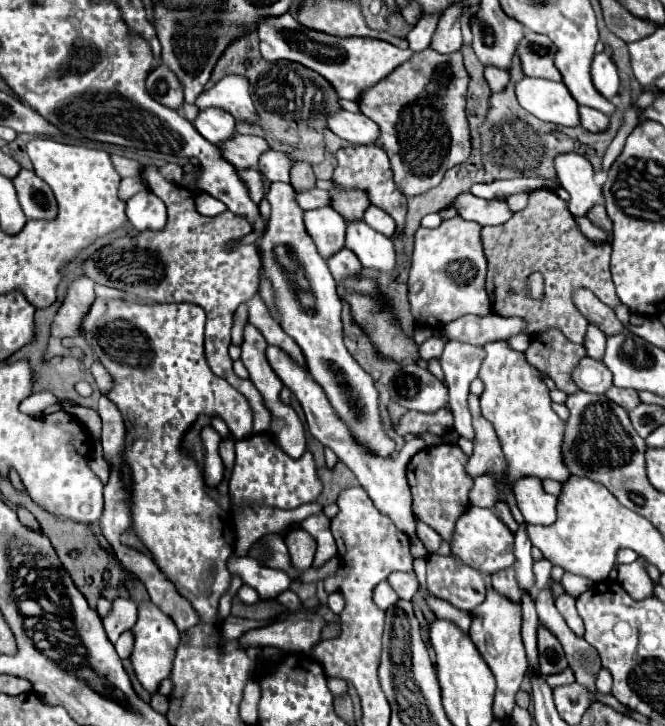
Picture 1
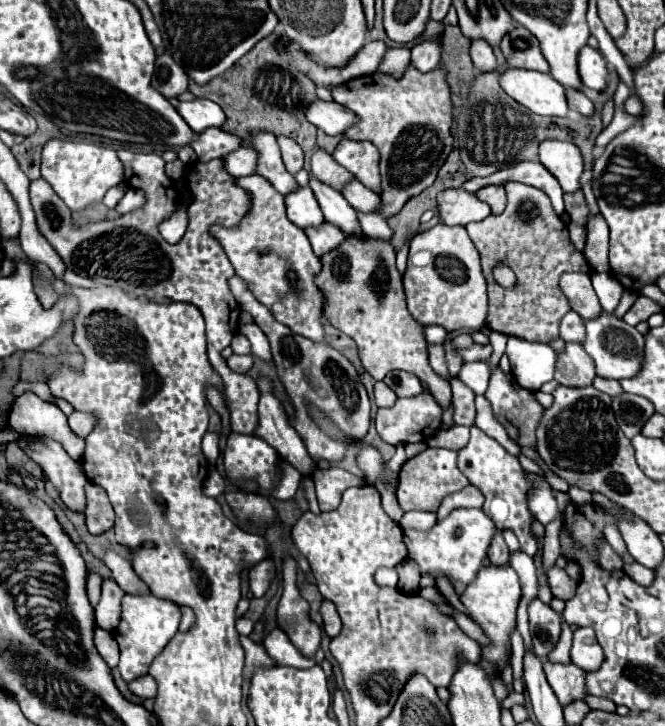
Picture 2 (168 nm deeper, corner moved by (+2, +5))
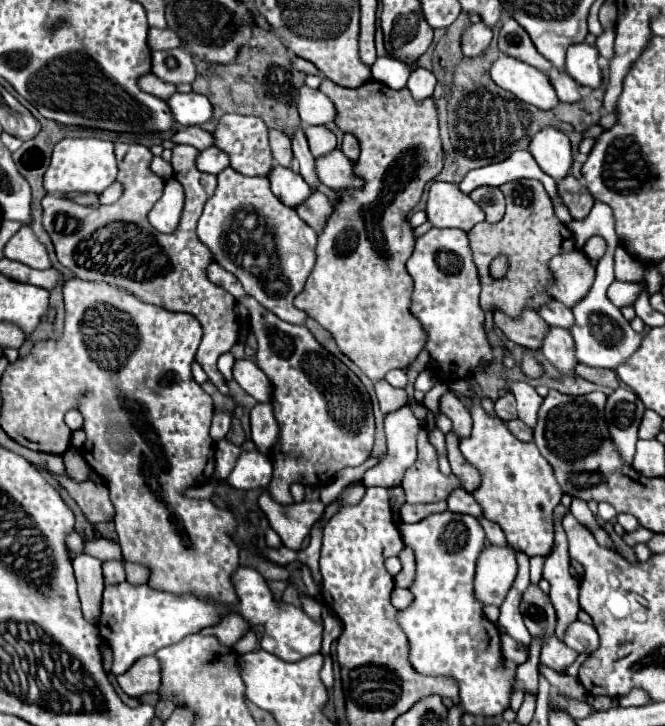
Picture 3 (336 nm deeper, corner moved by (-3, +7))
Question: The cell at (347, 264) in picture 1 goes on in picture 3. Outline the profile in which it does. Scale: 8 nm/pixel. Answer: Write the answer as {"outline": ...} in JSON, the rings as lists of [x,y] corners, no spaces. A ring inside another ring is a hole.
{"outline":[[[312,192],[312,196],[302,206],[298,206],[296,212],[318,234],[326,226],[330,212],[334,212],[334,204],[322,192]]]}

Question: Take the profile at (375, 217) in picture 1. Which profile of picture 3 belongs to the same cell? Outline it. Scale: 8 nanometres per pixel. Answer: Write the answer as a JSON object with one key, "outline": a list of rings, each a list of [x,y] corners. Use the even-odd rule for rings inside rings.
{"outline":[[[340,148],[316,160],[316,170],[324,186],[332,190],[358,190],[364,180],[354,172],[354,164],[342,154]]]}

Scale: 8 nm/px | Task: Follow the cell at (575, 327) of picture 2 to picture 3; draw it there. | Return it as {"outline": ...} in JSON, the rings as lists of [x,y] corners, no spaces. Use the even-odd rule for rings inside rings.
{"outline":[[[550,302],[548,306],[540,308],[538,312],[550,326],[558,326],[558,328],[566,328],[570,330],[570,324],[574,324],[574,314],[570,312],[568,306],[562,306],[560,302]]]}

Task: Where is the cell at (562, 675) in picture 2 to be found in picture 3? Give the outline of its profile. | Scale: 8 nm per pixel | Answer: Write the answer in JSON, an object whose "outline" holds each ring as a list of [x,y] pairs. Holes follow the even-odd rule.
{"outline":[[[550,636],[546,644],[542,644],[540,662],[552,668],[554,672],[566,672],[576,662],[576,658],[578,654],[572,648],[568,648],[564,642],[560,642],[556,636]]]}

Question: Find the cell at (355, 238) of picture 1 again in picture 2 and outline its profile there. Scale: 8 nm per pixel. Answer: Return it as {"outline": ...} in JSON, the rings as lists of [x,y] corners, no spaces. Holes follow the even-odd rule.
{"outline":[[[309,174],[309,186],[311,186],[311,190],[313,190],[313,194],[321,206],[325,220],[333,222],[335,226],[341,226],[341,230],[345,234],[363,236],[355,210],[345,202],[345,198],[341,198],[341,194],[335,188],[323,184],[313,174]]]}

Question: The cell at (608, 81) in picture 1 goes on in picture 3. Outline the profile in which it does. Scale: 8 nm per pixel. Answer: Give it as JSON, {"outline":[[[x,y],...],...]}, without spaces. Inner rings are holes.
{"outline":[[[586,42],[572,44],[566,54],[566,72],[580,84],[598,88],[602,82],[602,72],[598,66],[598,50]]]}

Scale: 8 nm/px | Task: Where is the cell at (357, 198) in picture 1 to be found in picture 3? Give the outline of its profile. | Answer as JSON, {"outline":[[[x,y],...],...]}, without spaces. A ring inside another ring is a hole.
{"outline":[[[308,126],[306,138],[314,158],[326,156],[326,152],[332,152],[336,148],[336,136],[326,126]]]}

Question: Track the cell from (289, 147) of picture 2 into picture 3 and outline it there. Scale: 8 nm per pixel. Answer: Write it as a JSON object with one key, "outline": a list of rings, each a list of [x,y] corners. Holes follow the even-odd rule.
{"outline":[[[270,130],[270,148],[272,148],[272,156],[274,160],[284,166],[284,168],[290,168],[290,162],[292,162],[292,148],[290,148],[292,140],[282,134],[280,130]]]}

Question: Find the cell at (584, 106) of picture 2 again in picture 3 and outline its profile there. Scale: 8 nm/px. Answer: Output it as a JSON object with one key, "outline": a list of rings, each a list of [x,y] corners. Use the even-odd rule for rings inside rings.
{"outline":[[[552,68],[550,72],[548,72],[548,76],[550,76],[550,82],[554,82],[554,88],[556,88],[556,92],[558,92],[558,98],[562,100],[562,102],[566,102],[566,104],[574,104],[574,102],[578,102],[582,96],[580,96],[580,92],[578,92],[578,84],[568,76],[568,74],[562,74],[562,72],[558,72],[556,68]]]}

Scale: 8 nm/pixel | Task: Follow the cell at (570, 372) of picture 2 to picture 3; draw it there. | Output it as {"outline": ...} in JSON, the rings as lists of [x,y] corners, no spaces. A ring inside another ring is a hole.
{"outline":[[[550,328],[544,338],[542,354],[550,360],[560,374],[574,374],[578,358],[574,356],[574,340],[564,328]]]}

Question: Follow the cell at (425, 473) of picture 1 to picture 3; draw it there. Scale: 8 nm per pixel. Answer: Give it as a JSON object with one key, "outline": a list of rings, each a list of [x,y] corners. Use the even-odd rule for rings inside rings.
{"outline":[[[426,430],[418,434],[418,460],[406,470],[402,488],[406,490],[408,504],[428,504],[448,500],[450,492],[458,488],[462,480],[456,474],[444,476],[438,468],[438,452],[428,442]]]}

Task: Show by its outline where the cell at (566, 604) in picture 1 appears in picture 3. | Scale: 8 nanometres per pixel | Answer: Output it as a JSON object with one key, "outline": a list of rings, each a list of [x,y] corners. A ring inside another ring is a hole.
{"outline":[[[576,620],[568,630],[566,630],[566,638],[564,644],[568,648],[574,648],[578,654],[592,654],[594,650],[598,650],[598,632],[594,626],[584,624],[580,620]]]}

